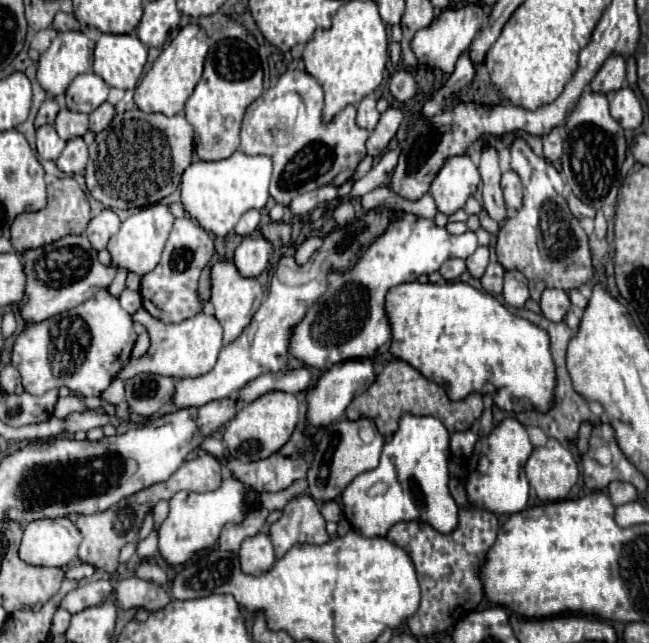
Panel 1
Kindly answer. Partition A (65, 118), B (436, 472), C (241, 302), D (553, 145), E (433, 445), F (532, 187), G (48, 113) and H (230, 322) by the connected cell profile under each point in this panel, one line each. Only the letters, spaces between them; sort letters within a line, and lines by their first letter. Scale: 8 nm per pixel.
A
B E
C H
D
F
G

